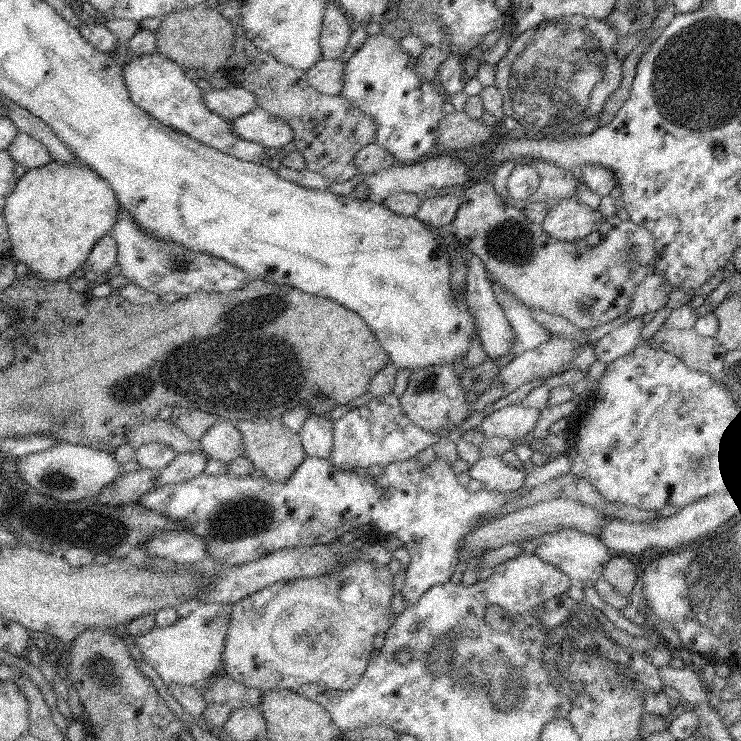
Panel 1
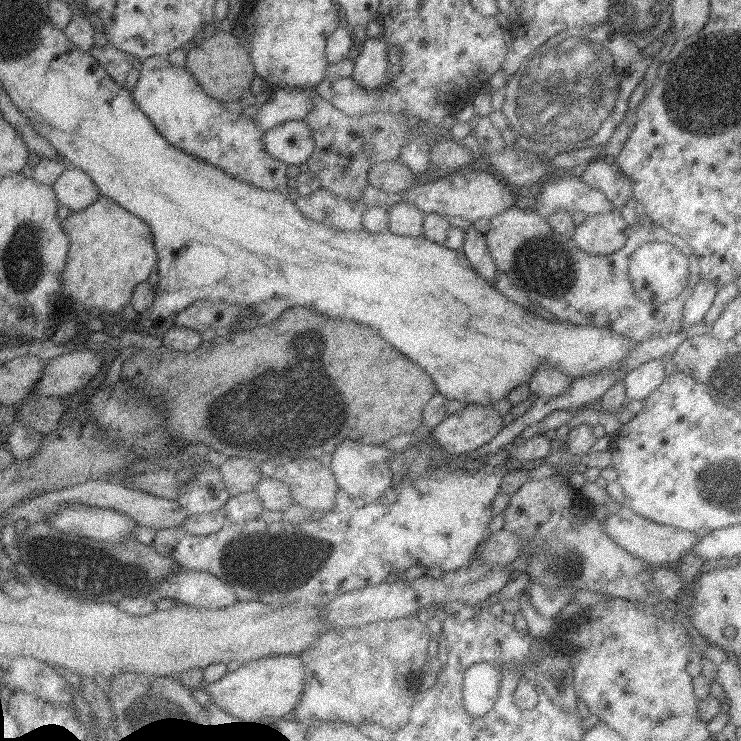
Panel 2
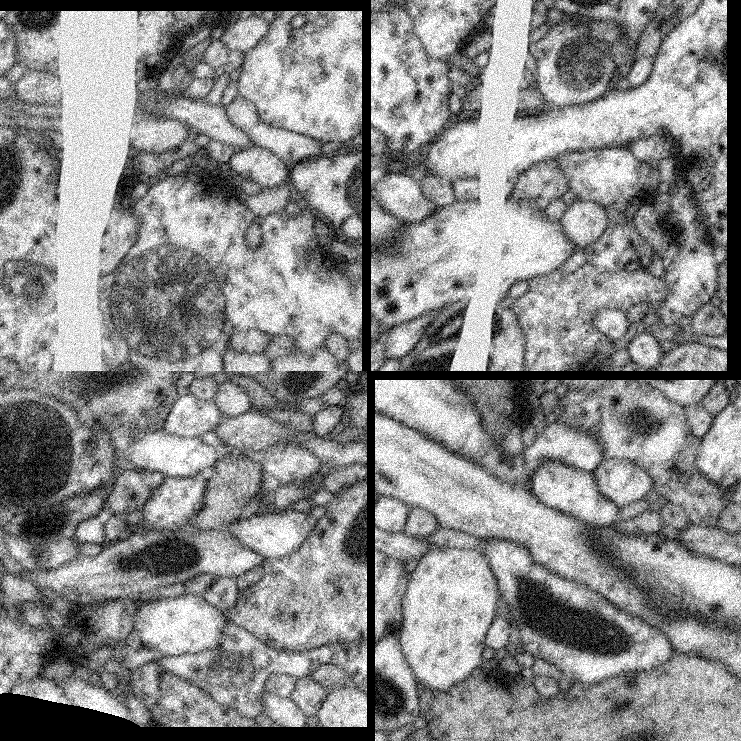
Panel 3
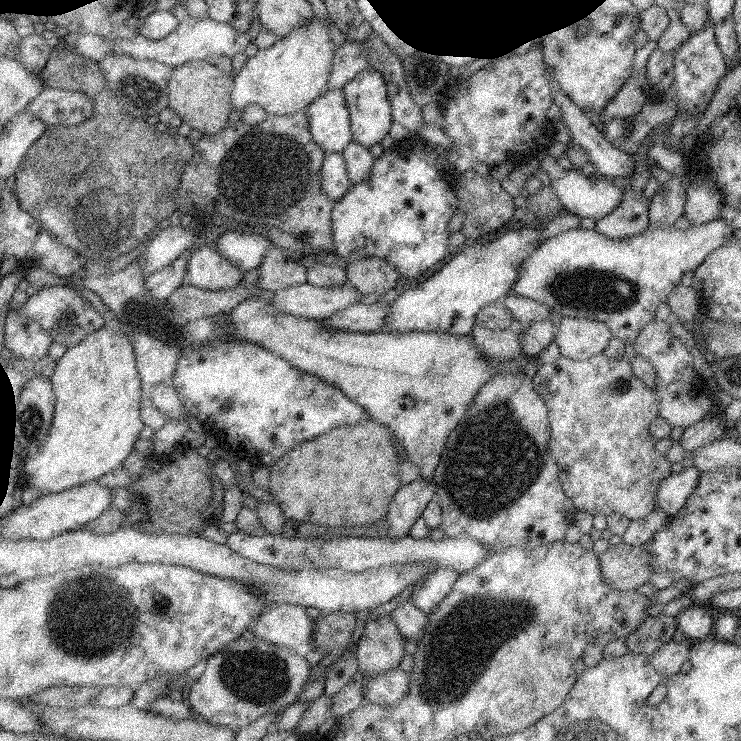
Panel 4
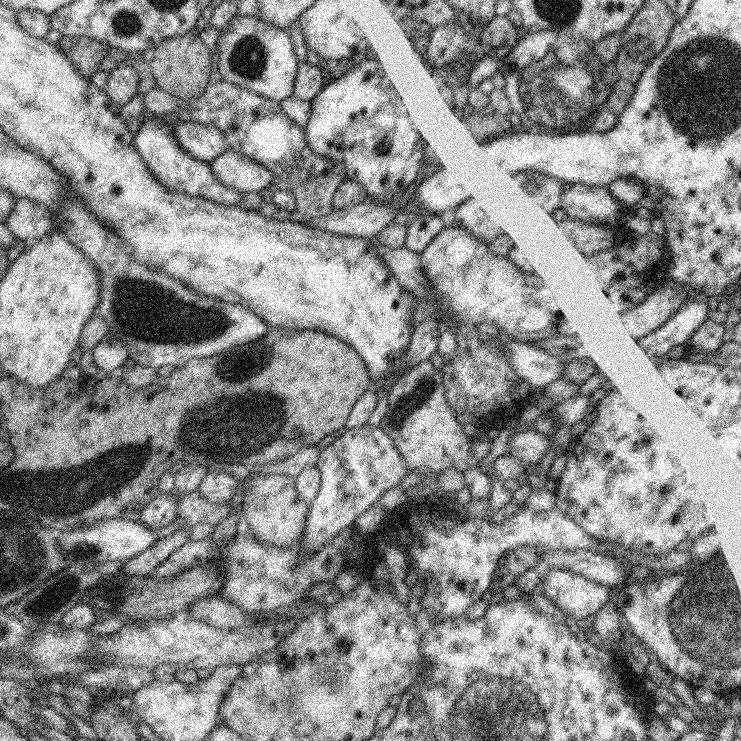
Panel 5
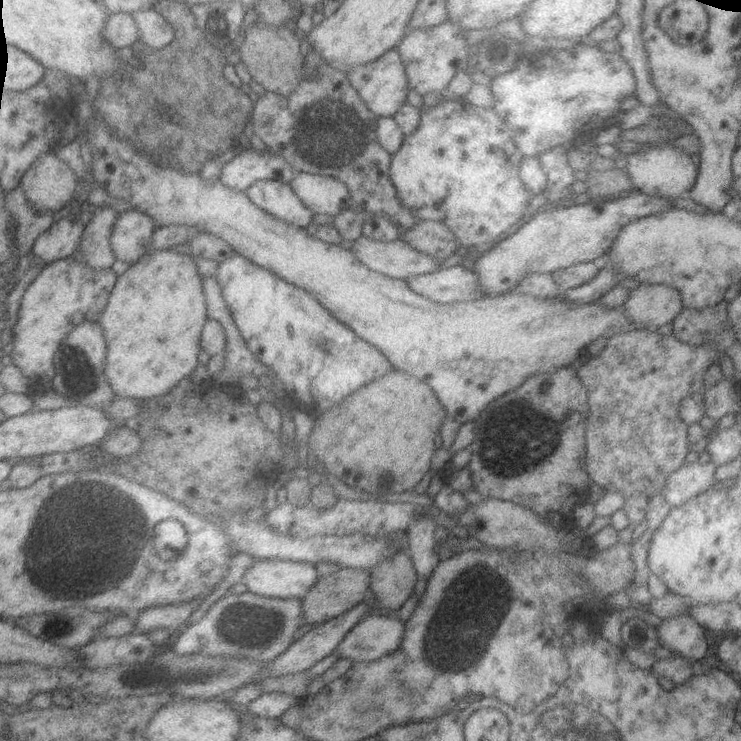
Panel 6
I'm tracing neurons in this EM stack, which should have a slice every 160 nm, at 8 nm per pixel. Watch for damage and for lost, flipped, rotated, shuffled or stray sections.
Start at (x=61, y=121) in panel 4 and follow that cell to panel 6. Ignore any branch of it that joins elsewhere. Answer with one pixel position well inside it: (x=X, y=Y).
(x=157, y=30)

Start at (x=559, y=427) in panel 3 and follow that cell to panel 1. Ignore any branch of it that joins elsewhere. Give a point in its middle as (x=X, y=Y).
(x=232, y=103)

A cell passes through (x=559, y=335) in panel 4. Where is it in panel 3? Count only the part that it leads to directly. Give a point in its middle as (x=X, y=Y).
(x=583, y=222)

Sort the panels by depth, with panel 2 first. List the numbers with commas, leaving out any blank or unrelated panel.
2, 1, 5, 3, 6, 4

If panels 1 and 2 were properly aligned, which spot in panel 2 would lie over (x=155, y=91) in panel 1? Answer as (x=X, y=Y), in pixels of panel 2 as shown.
(x=184, y=119)

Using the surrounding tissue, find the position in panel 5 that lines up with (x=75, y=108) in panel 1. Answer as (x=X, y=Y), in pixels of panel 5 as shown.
(x=81, y=159)

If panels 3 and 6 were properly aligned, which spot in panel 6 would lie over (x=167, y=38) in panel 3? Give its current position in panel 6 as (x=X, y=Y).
(x=571, y=475)

